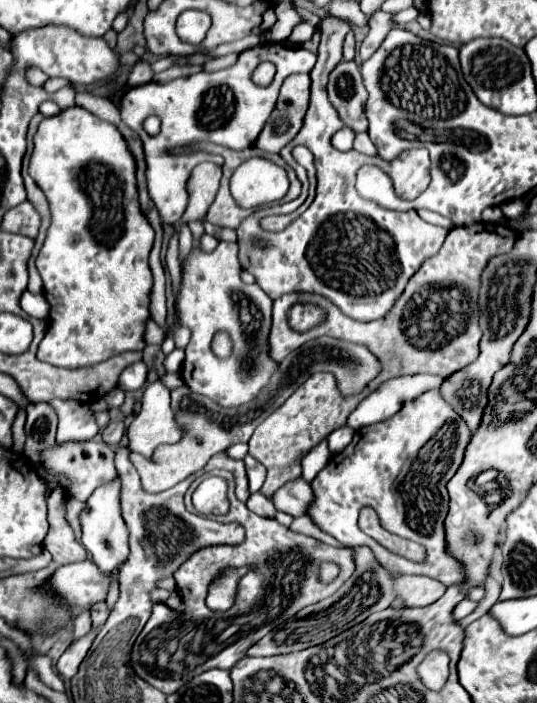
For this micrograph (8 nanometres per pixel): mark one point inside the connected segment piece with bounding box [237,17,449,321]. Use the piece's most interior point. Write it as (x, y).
(360, 256)

